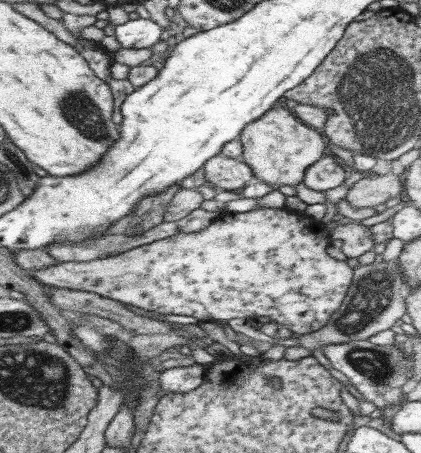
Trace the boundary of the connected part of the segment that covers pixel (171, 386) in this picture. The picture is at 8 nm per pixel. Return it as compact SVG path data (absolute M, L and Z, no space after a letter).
M189 364L185 367L165 369L159 377L160 387L165 390L165 393L192 392L204 382L206 368L207 366L203 364Z

